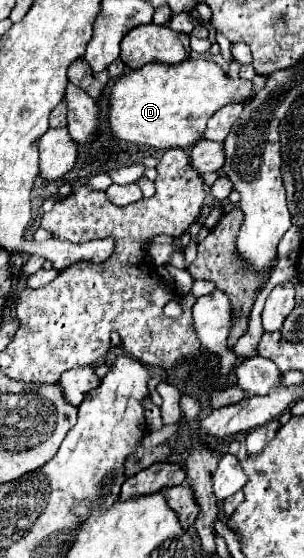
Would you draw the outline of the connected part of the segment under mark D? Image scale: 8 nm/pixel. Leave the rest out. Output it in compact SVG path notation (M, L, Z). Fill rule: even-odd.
M188 58L180 64L148 64L122 74L110 92L108 126L110 134L124 142L144 144L158 150L190 148L206 130L208 118L228 102L250 98L252 82L230 80L222 68L204 58Z

